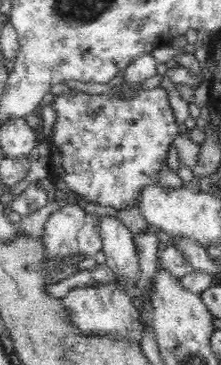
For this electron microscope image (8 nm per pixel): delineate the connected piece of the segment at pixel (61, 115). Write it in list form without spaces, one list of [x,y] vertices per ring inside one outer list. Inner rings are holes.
[[[75,87],[64,92],[64,94],[58,94],[50,96],[52,108],[56,112],[56,121],[53,125],[53,129],[50,132],[50,173],[54,179],[60,179],[66,183],[68,189],[74,193],[78,193],[84,197],[85,202],[95,203],[104,207],[113,207],[116,210],[124,210],[124,208],[139,207],[143,204],[143,195],[148,187],[156,187],[161,184],[161,175],[163,171],[168,168],[168,156],[171,155],[170,150],[176,142],[176,138],[180,136],[180,126],[176,123],[176,116],[172,111],[172,106],[168,100],[168,92],[163,87],[159,87],[157,90],[144,92],[132,95],[131,97],[122,99],[122,97],[116,95],[90,95],[86,92],[77,90]]]

